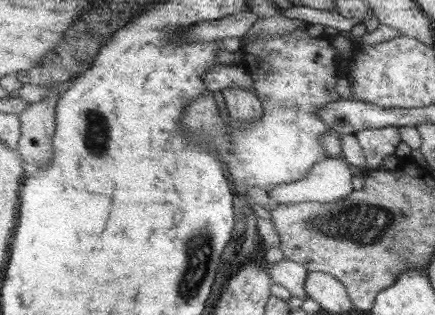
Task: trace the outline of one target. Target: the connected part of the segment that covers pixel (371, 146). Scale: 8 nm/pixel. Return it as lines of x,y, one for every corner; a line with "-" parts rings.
385,126
385,128
365,129
354,134
358,145
363,149
365,163
363,172
383,169
382,159
389,154
394,154
396,146
401,141
397,127

